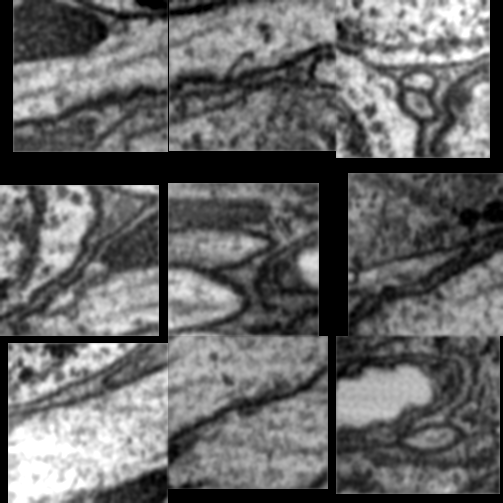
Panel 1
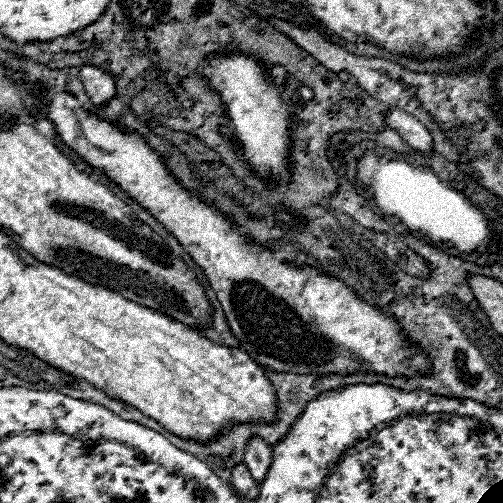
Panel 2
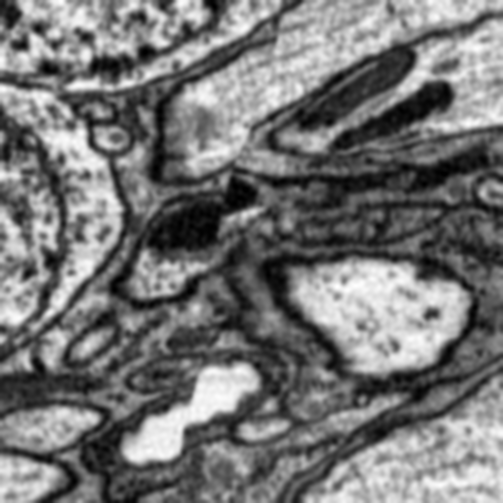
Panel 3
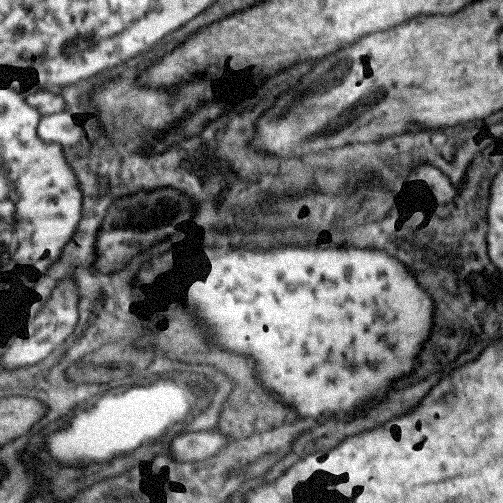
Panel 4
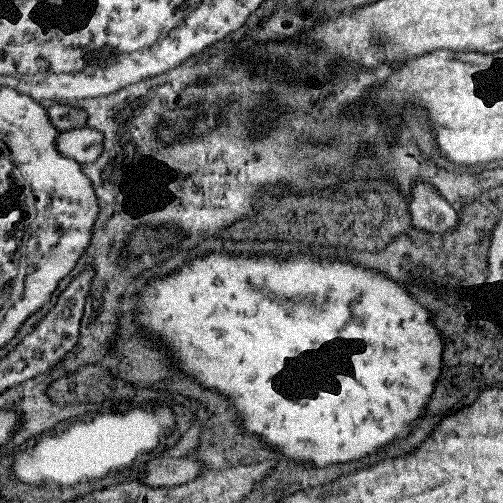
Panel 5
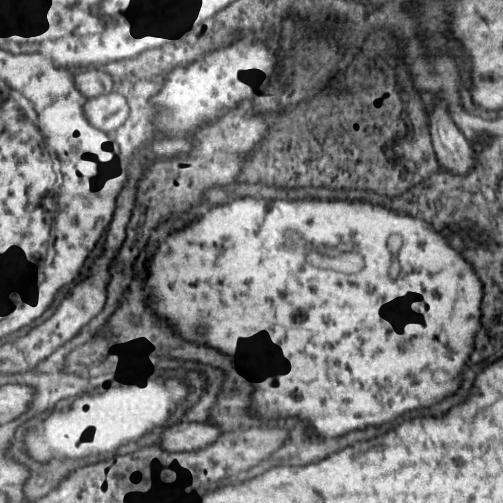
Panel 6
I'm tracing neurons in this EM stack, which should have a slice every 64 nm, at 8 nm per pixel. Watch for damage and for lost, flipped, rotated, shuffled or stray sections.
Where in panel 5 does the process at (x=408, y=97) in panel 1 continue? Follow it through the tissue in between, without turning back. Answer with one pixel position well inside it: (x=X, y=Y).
(x=85, y=146)

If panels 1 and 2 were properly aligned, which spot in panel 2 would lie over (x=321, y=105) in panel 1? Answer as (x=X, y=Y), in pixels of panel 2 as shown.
(x=133, y=60)

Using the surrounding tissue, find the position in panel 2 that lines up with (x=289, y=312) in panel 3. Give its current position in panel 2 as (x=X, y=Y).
(x=315, y=190)

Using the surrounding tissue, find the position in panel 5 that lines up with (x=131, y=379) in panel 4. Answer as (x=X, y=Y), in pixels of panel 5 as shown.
(x=128, y=397)

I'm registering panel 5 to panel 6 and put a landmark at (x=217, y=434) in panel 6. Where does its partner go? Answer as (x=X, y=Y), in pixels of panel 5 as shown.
(x=182, y=474)

